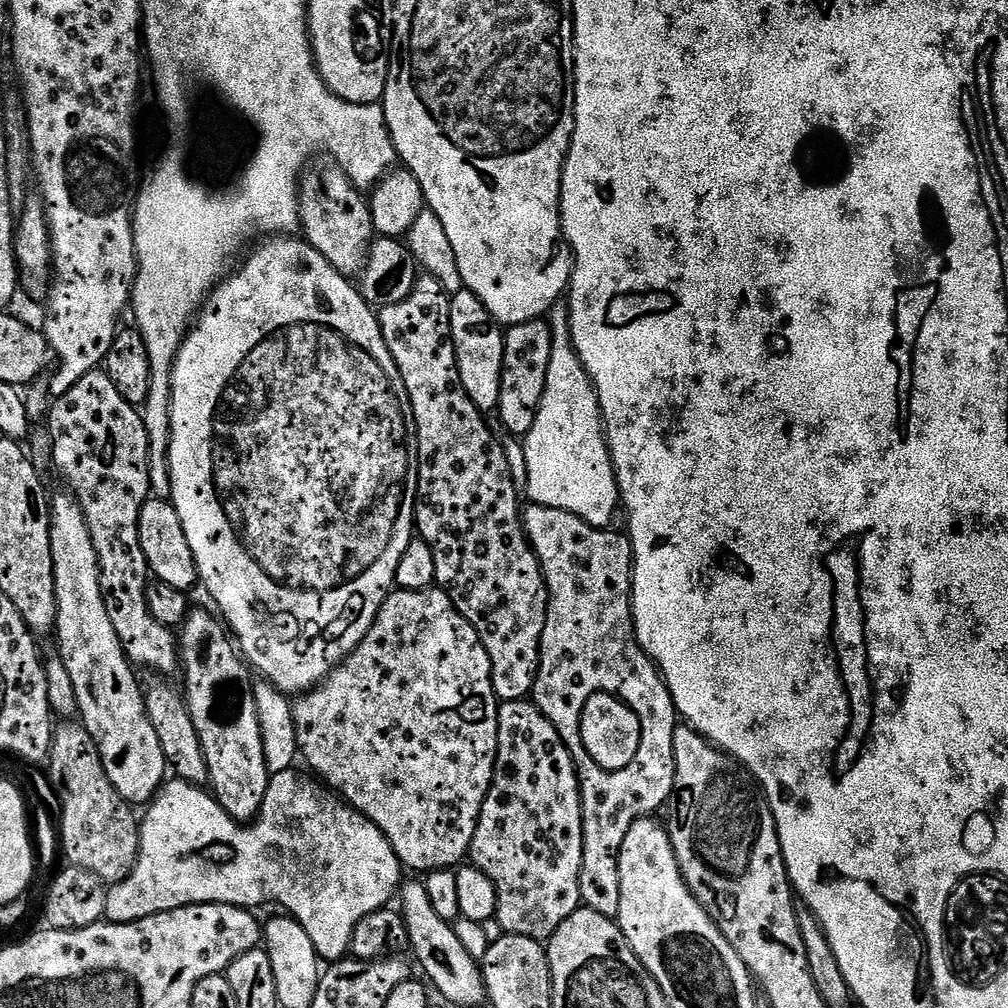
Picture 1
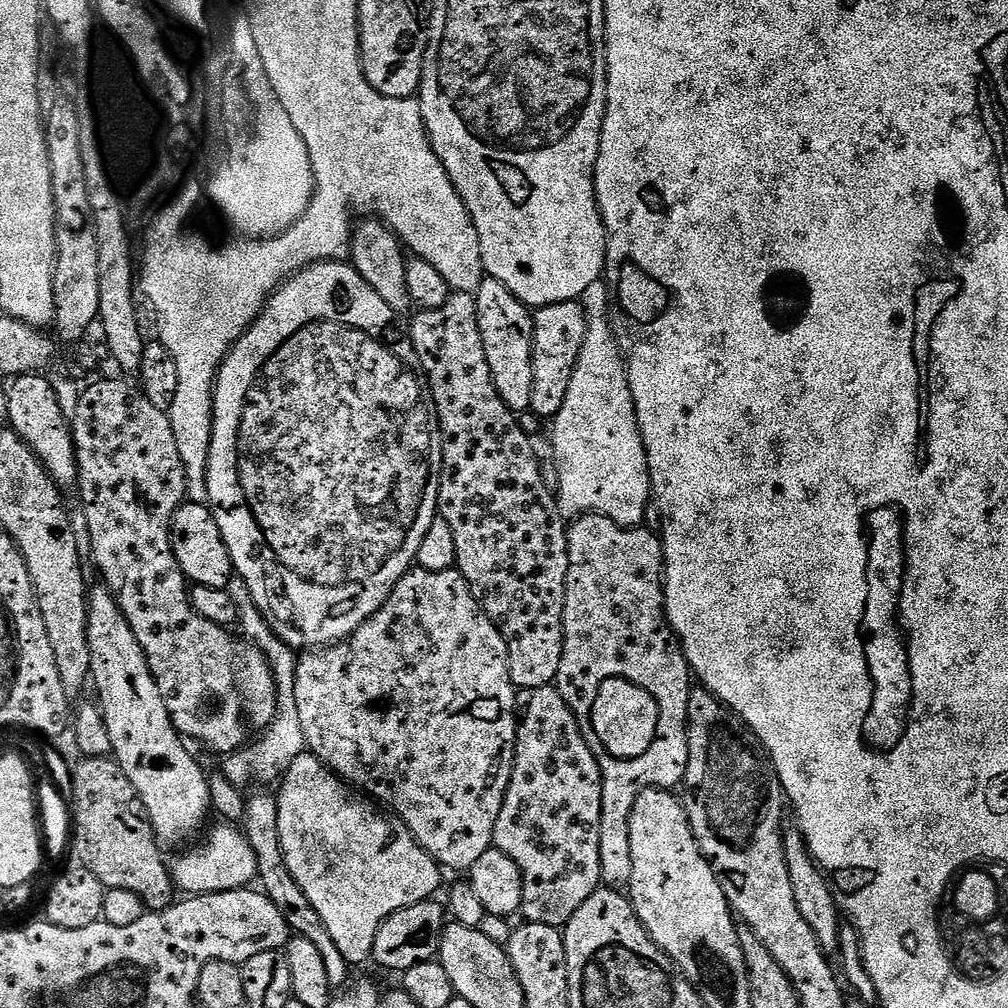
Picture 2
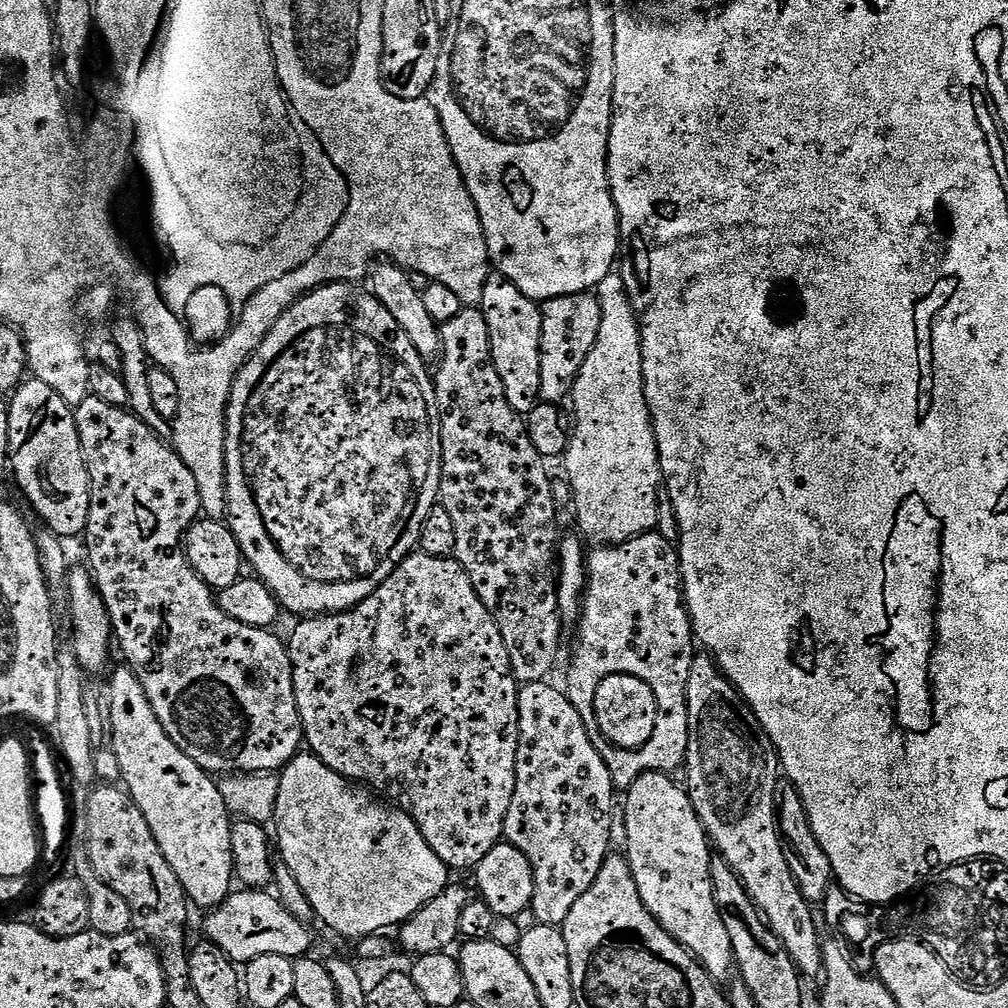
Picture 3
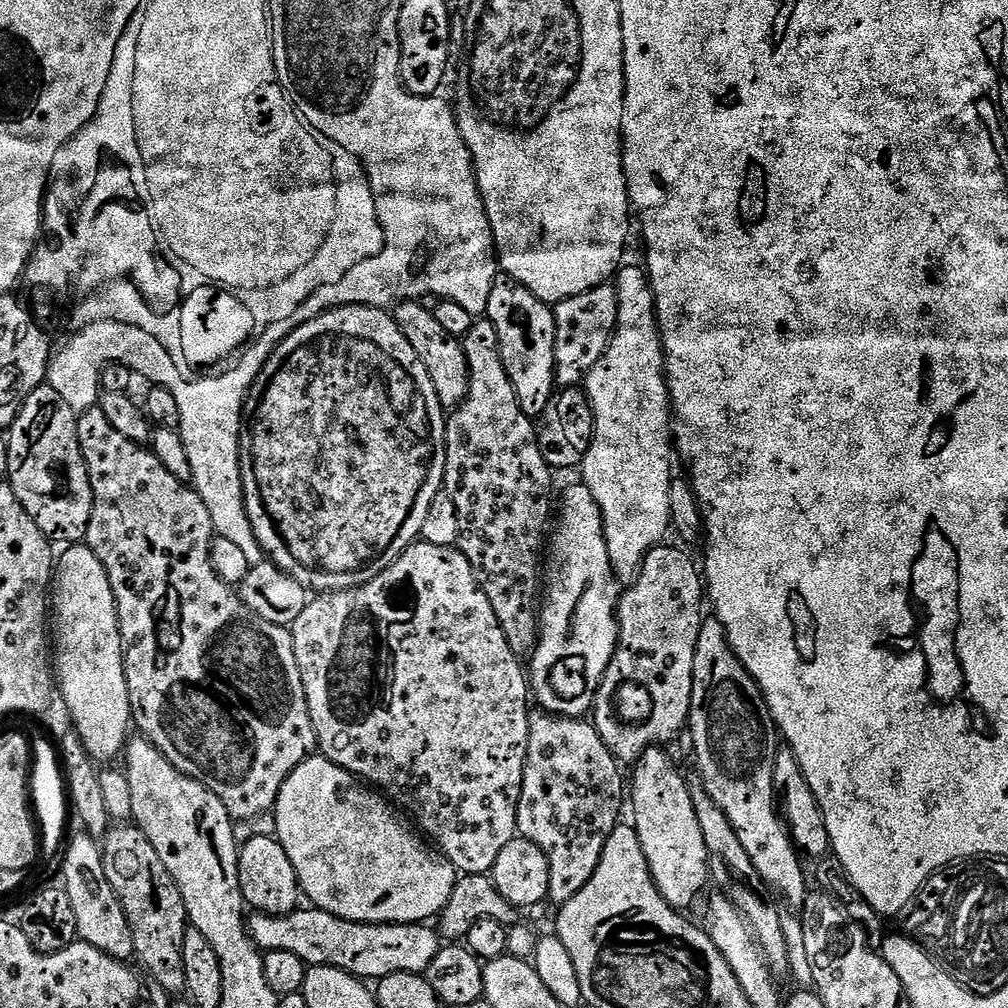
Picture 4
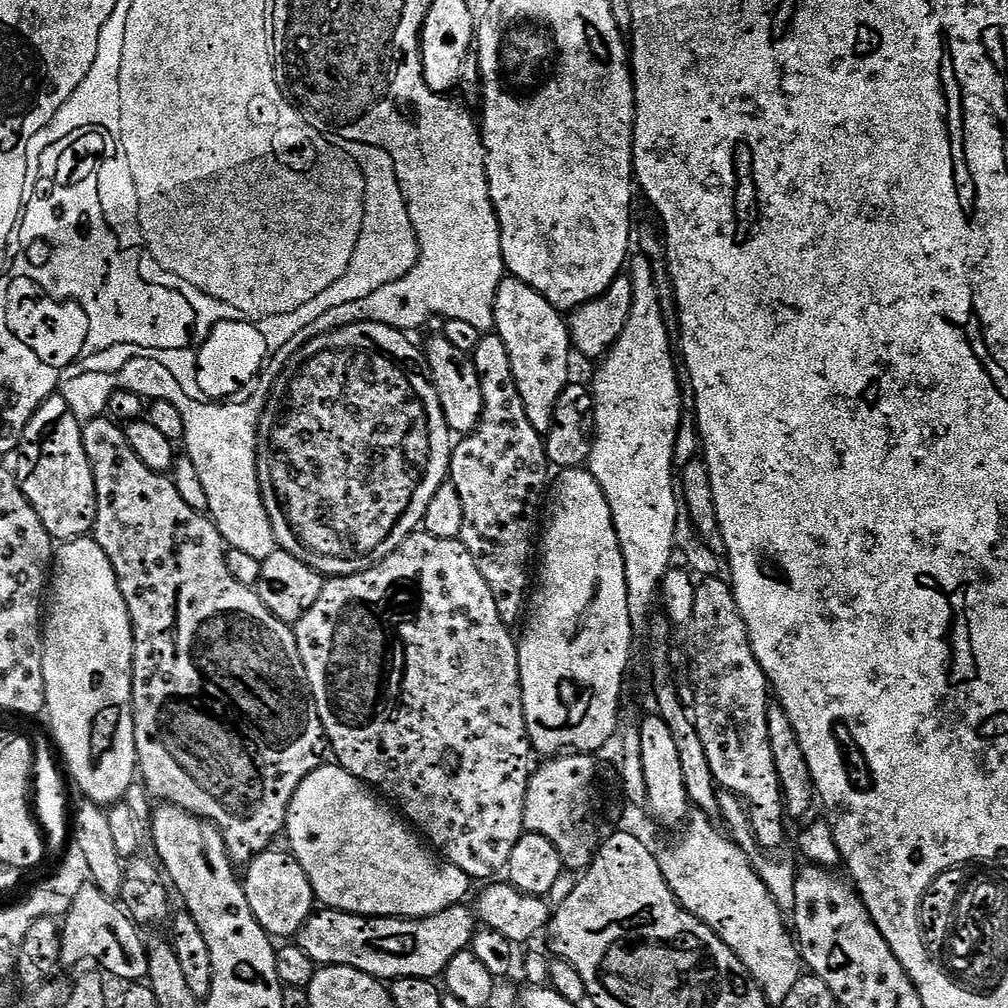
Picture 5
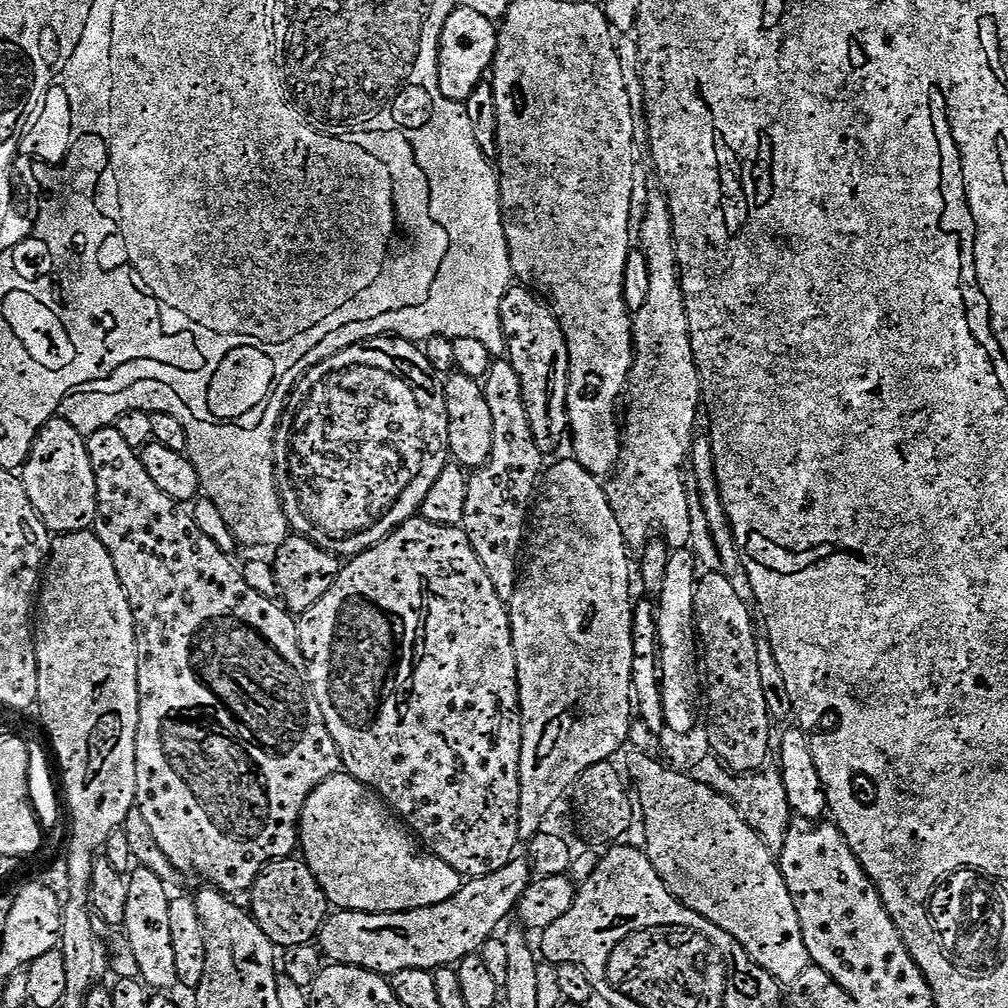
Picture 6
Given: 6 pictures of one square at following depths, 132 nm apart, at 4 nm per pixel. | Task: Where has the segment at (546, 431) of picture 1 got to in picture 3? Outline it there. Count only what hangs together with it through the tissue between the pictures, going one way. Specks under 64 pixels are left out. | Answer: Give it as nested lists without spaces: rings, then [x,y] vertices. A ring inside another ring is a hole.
[[[613,270],[609,276],[602,278],[602,282],[596,289],[599,304],[602,306],[602,326],[599,327],[598,338],[596,339],[594,350],[590,352],[583,363],[582,370],[576,379],[576,385],[572,387],[570,401],[576,407],[574,411],[574,431],[571,433],[571,440],[568,443],[566,455],[562,462],[568,467],[568,480],[572,483],[572,492],[576,495],[576,516],[580,519],[580,524],[584,528],[589,528],[596,536],[601,536],[601,541],[609,545],[622,544],[625,540],[632,540],[636,536],[643,536],[646,532],[651,532],[657,527],[660,520],[660,496],[662,500],[662,477],[660,474],[660,455],[656,445],[656,435],[652,429],[652,416],[648,413],[648,402],[644,393],[644,354],[640,345],[640,322],[636,315],[635,308],[632,307],[632,300],[628,296],[628,291],[624,285],[623,275],[619,271]]]

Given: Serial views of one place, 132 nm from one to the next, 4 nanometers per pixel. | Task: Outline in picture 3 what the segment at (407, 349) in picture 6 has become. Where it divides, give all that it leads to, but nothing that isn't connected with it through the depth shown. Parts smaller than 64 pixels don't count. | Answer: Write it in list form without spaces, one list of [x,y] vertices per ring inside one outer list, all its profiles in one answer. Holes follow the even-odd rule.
[[[355,283],[346,284],[323,284],[321,288],[316,288],[313,292],[307,292],[301,300],[295,300],[293,304],[282,314],[282,318],[278,318],[278,322],[274,322],[272,329],[266,334],[264,341],[256,347],[252,357],[245,362],[242,370],[236,375],[236,381],[232,387],[232,393],[228,399],[228,429],[226,430],[226,474],[228,475],[228,510],[226,513],[226,523],[230,531],[233,532],[234,538],[237,539],[238,546],[241,548],[241,554],[245,561],[256,560],[256,564],[260,564],[260,548],[264,548],[264,556],[270,557],[271,561],[276,561],[276,568],[272,568],[272,584],[269,590],[274,593],[278,588],[292,588],[292,592],[280,592],[276,595],[279,606],[285,613],[297,612],[297,617],[311,618],[314,616],[327,616],[333,612],[347,612],[349,608],[358,606],[366,598],[370,598],[370,594],[374,594],[378,590],[378,586],[382,586],[382,582],[386,582],[386,578],[390,578],[390,574],[394,574],[394,570],[400,565],[407,556],[411,556],[417,551],[420,543],[420,535],[422,534],[422,526],[426,522],[426,518],[430,514],[432,508],[437,507],[438,497],[440,495],[440,475],[442,474],[442,462],[444,455],[442,454],[442,438],[440,437],[440,407],[436,401],[436,394],[426,394],[426,388],[422,386],[418,374],[414,372],[414,368],[366,368],[362,366],[360,360],[360,352],[352,352],[358,346],[358,342],[380,342],[376,338],[386,338],[388,334],[394,332],[394,314],[390,314],[390,310],[386,310],[386,306],[382,306],[382,302],[378,302],[371,291],[364,292]]]

